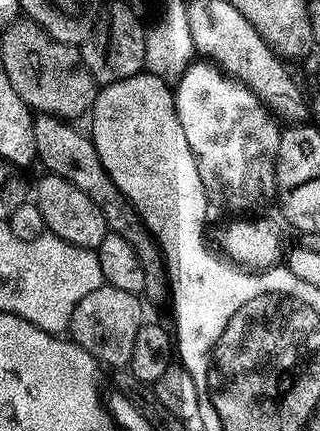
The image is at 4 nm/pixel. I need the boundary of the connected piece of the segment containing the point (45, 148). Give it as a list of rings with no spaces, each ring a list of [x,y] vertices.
[[[36,114],[31,120],[31,128],[38,162],[40,164],[43,162],[50,174],[65,177],[65,181],[77,185],[77,189],[81,189],[81,193],[85,193],[85,197],[89,197],[89,201],[93,201],[93,205],[101,209],[108,232],[117,237],[125,237],[125,241],[131,243],[131,250],[139,258],[139,264],[143,266],[145,273],[145,295],[155,299],[165,291],[165,264],[161,253],[155,241],[147,234],[147,227],[144,226],[142,219],[101,165],[101,157],[90,134],[83,132],[82,135],[75,126],[74,122],[59,119],[56,115]]]

